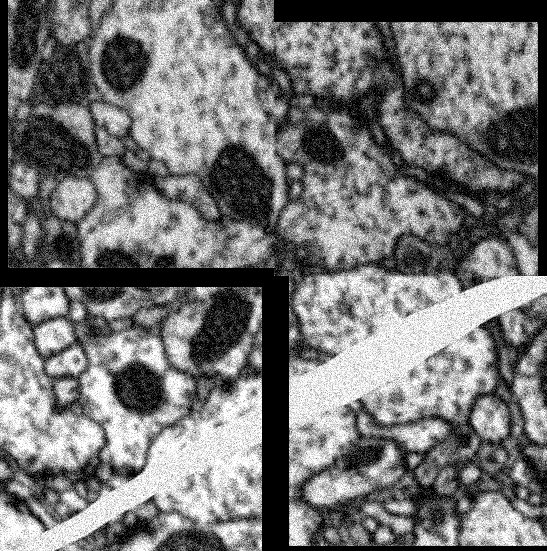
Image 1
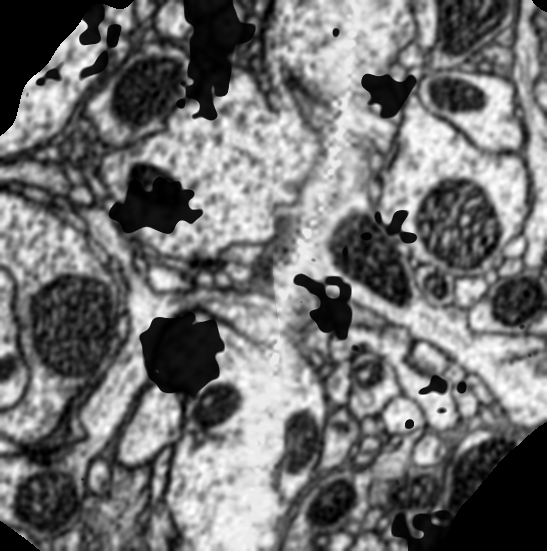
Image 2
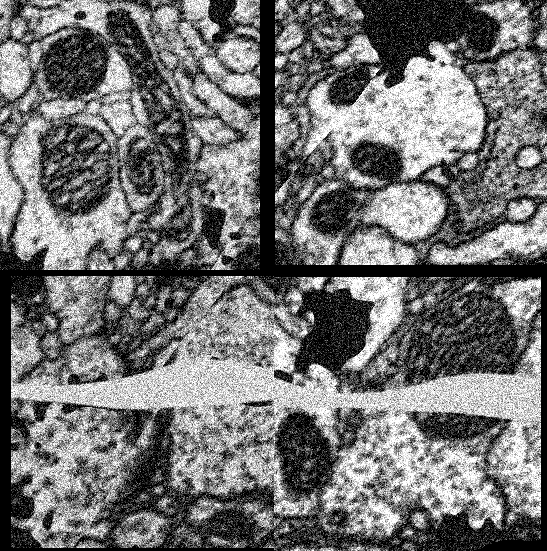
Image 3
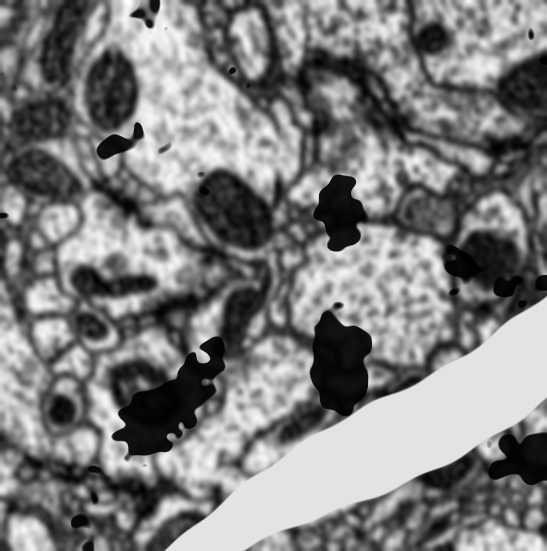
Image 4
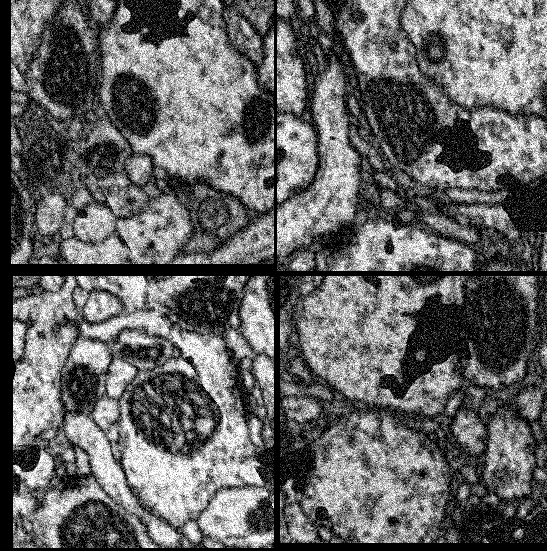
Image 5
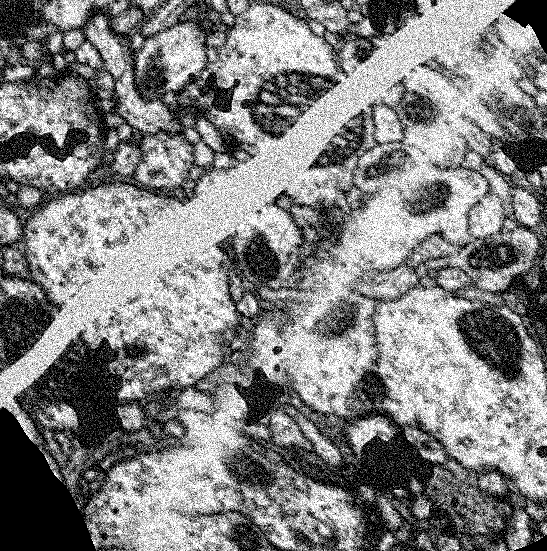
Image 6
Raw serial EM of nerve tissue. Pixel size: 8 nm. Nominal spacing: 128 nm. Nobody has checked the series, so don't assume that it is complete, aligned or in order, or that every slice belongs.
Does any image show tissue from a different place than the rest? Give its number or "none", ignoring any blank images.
none

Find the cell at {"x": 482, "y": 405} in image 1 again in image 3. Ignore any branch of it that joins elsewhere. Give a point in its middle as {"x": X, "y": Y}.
{"x": 138, "y": 533}

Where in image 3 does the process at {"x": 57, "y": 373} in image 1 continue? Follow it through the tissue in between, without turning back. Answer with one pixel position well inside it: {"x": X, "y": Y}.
{"x": 118, "y": 117}

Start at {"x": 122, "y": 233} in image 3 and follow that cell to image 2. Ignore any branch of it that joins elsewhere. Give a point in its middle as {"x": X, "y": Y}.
{"x": 428, "y": 150}

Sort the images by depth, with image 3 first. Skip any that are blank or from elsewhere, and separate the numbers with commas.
3, 2, 5, 6, 4, 1

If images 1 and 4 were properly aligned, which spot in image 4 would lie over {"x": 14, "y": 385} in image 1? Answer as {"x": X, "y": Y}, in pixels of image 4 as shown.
{"x": 16, "y": 381}

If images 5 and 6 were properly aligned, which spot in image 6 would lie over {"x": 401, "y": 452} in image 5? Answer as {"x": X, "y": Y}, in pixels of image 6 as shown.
{"x": 39, "y": 165}

